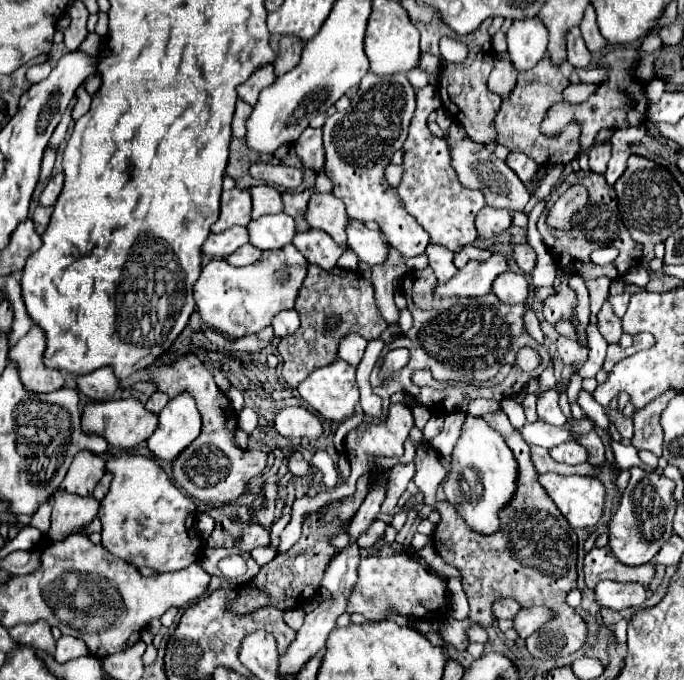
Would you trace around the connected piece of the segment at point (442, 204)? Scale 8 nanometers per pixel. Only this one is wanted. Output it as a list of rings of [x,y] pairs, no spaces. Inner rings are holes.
[[[433,85],[417,91],[417,109],[411,119],[409,137],[403,145],[403,177],[397,187],[399,197],[405,203],[409,215],[431,235],[431,241],[447,247],[449,251],[459,251],[459,247],[471,245],[477,239],[477,229],[473,227],[475,215],[485,207],[483,191],[461,187],[457,173],[451,167],[449,141],[447,137],[435,137],[427,127],[427,117],[433,109],[441,107],[439,93]]]

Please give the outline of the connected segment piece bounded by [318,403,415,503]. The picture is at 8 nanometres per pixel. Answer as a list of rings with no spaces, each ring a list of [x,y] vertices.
[[[395,403],[391,405],[389,409],[389,415],[385,421],[381,423],[367,423],[367,425],[359,425],[353,431],[349,432],[345,439],[346,452],[348,454],[348,459],[351,461],[351,473],[347,481],[343,481],[343,485],[339,485],[332,490],[322,490],[318,493],[325,493],[329,495],[329,501],[341,499],[345,495],[351,495],[355,491],[355,481],[373,469],[373,463],[371,463],[371,457],[373,455],[379,455],[379,457],[401,457],[403,451],[405,451],[405,441],[409,437],[409,431],[413,429],[415,425],[415,419],[413,419],[413,413],[407,405],[403,403]]]

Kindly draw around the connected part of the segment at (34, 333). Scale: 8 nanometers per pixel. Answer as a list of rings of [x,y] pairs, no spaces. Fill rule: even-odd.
[[[35,325],[9,351],[9,359],[17,365],[21,383],[29,393],[50,393],[65,385],[64,376],[59,371],[47,369],[41,363],[43,351],[45,351],[45,335]]]

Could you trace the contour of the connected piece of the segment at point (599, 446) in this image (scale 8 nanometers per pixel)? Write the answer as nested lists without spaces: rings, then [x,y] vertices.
[[[591,431],[589,435],[579,437],[577,441],[579,441],[583,447],[587,447],[587,451],[589,451],[589,463],[601,465],[601,463],[605,461],[605,445],[603,445],[601,437],[599,437],[595,431]]]

